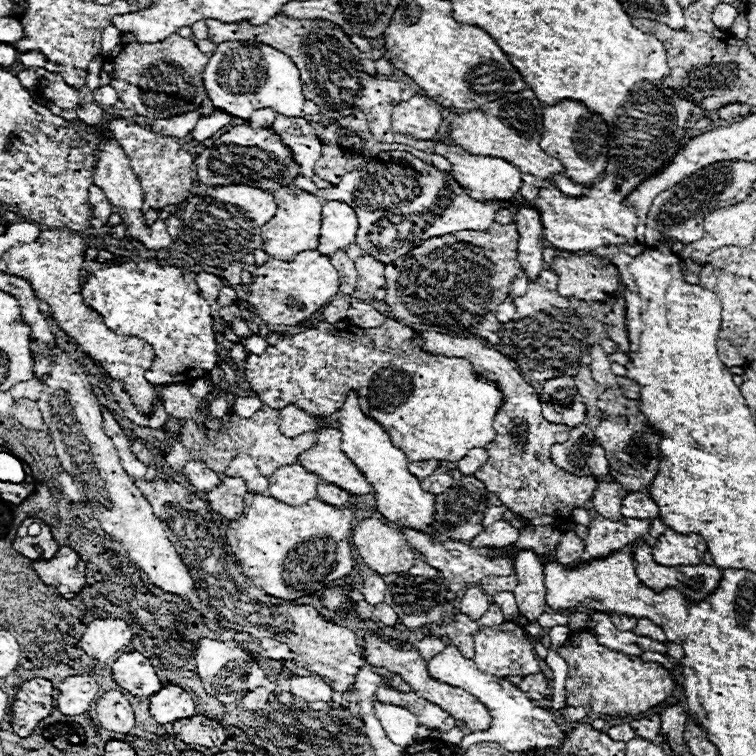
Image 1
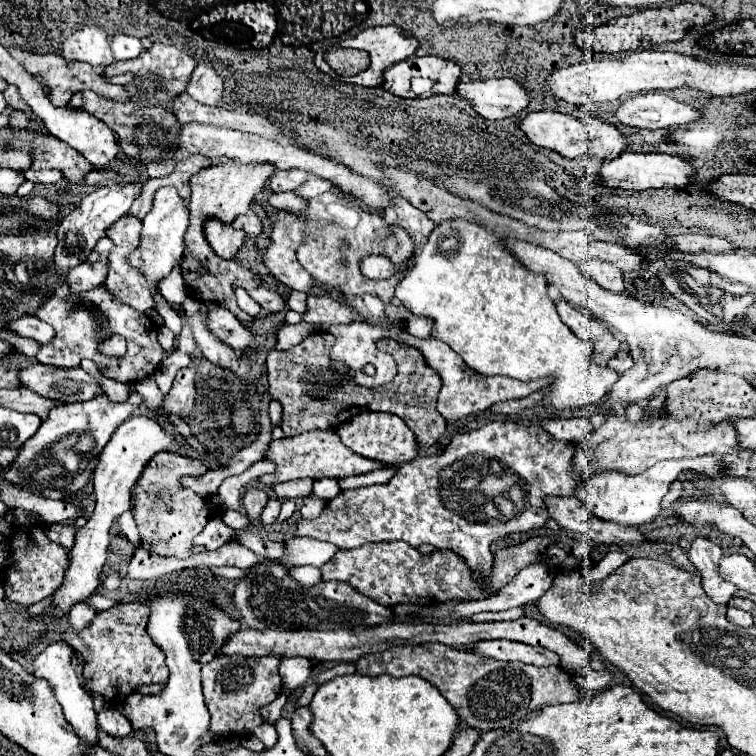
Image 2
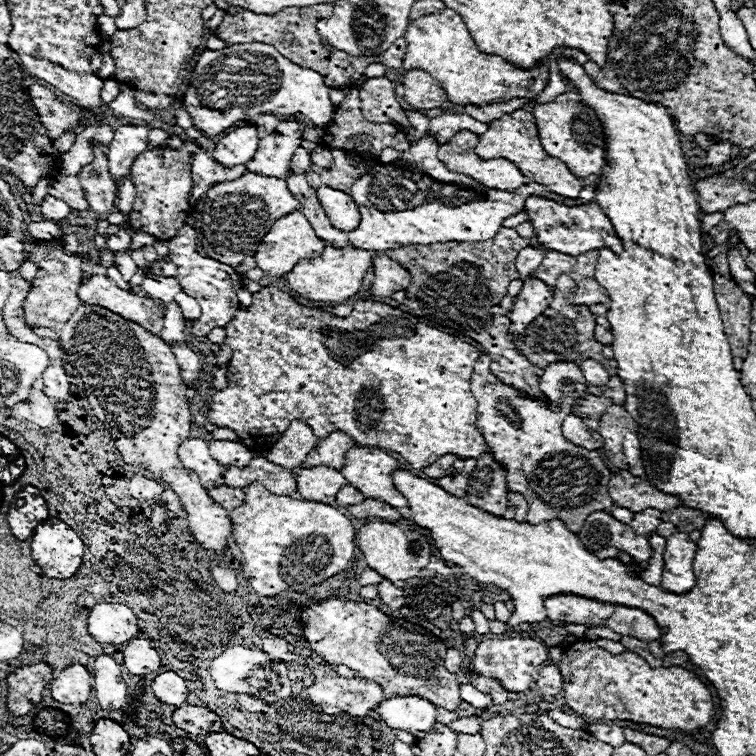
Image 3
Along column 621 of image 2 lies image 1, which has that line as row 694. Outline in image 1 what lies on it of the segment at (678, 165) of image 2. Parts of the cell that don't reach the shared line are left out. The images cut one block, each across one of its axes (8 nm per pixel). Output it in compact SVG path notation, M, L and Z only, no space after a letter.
M168 684L160 692L156 692L156 696L150 696L150 714L158 724L172 724L174 720L194 716L194 700L182 688L174 686L174 684Z

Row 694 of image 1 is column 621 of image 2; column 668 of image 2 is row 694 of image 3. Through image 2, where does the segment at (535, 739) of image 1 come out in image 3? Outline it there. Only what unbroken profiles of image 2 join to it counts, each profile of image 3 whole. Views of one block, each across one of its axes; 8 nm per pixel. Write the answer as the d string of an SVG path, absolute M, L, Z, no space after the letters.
M460 684L460 696L468 704L472 704L474 708L486 708L490 704L490 696L488 694L482 694L472 684Z

